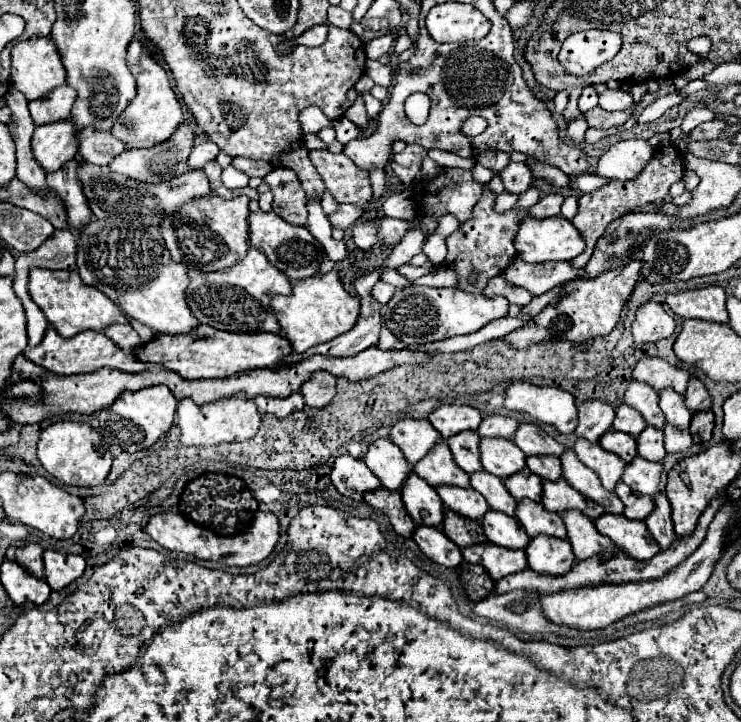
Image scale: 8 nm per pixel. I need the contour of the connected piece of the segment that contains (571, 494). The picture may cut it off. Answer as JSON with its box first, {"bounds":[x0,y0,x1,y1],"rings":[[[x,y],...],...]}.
{"bounds":[541,478,605,520],"rings":[[[565,478],[561,480],[543,480],[543,496],[541,496],[541,504],[551,510],[551,512],[565,512],[565,510],[579,510],[585,516],[589,516],[591,520],[597,520],[605,510],[601,508],[601,504],[593,504],[593,500],[581,496],[575,488],[569,486],[569,482]]]}

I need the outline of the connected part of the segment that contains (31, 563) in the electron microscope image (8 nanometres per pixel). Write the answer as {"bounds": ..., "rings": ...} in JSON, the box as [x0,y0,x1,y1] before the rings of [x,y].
{"bounds":[9,542,43,578],"rings":[[[27,542],[19,548],[11,548],[9,550],[9,558],[17,560],[21,566],[25,566],[33,576],[43,578],[43,548],[39,544]]]}

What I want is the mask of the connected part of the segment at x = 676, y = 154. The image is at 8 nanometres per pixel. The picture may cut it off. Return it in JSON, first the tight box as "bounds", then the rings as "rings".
{"bounds":[571,144,685,268],"rings":[[[665,144],[659,148],[659,152],[653,154],[653,158],[649,160],[649,164],[645,166],[645,170],[635,178],[635,180],[629,180],[629,182],[615,182],[611,180],[609,184],[597,188],[595,192],[591,194],[583,194],[579,198],[579,214],[573,218],[573,224],[575,228],[583,234],[587,246],[583,250],[581,256],[577,256],[575,260],[571,260],[571,264],[575,268],[583,268],[591,254],[593,254],[593,246],[597,242],[597,238],[605,232],[605,228],[619,216],[627,214],[633,206],[641,206],[641,204],[651,204],[659,198],[665,198],[669,194],[669,186],[673,182],[679,182],[683,178],[683,172],[685,172],[685,164],[683,164],[683,152],[679,148],[675,148],[673,144]]]}

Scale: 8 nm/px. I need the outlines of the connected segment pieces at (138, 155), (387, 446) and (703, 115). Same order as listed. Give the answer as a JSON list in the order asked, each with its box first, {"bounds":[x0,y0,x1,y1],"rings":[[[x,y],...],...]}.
[{"bounds":[109,124,197,182],"rings":[[[179,124],[177,132],[173,132],[173,136],[153,148],[135,148],[135,150],[125,150],[121,156],[117,156],[109,168],[113,168],[113,172],[121,172],[129,178],[135,180],[143,180],[143,182],[165,182],[171,180],[173,176],[181,176],[187,170],[187,160],[193,148],[193,140],[195,140],[197,132],[193,126],[189,124]]]},{"bounds":[363,438,411,490],"rings":[[[389,438],[375,440],[369,446],[363,462],[387,490],[401,490],[405,478],[411,472],[411,466],[405,460],[403,452]]]},{"bounds":[681,108,715,134],"rings":[[[691,108],[691,110],[685,114],[681,128],[683,128],[683,132],[689,134],[695,126],[699,126],[699,124],[703,124],[703,122],[707,122],[707,120],[713,120],[713,116],[715,116],[715,112],[709,110],[709,108]]]}]

